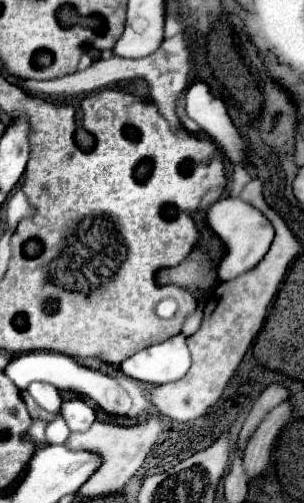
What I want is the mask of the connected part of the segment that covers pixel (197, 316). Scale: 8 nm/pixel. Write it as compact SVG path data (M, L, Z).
M195 311L187 321L185 321L185 325L183 325L183 335L185 337L189 337L189 335L193 335L197 329L199 329L199 325L201 325L201 319L203 319L203 313L201 311Z

